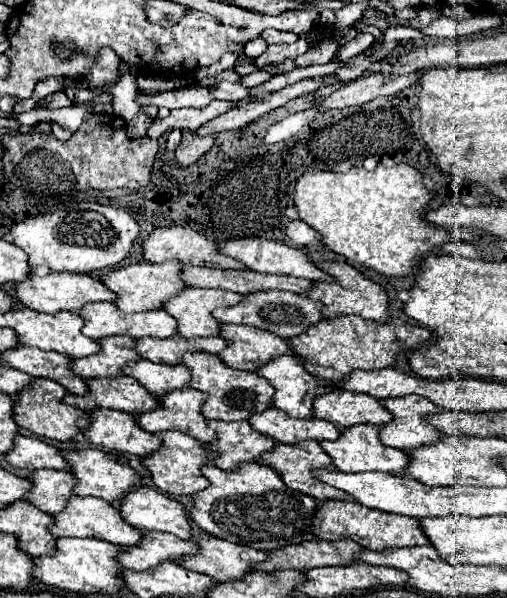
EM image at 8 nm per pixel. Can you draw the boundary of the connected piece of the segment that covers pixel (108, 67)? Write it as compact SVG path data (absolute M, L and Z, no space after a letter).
M107 47L105 51L101 51L101 55L97 57L97 63L93 65L93 71L87 75L89 91L99 91L103 85L117 83L121 79L119 63L121 59L115 55L113 49Z

